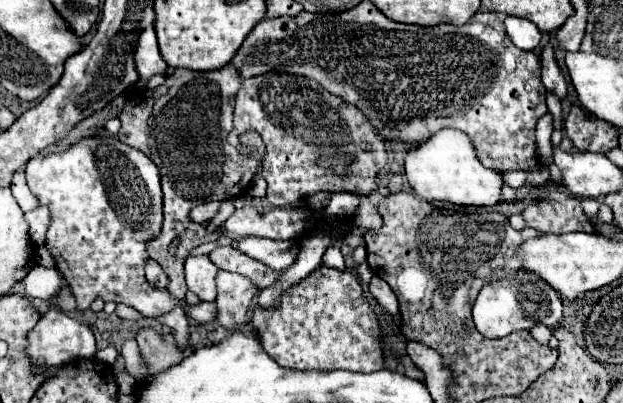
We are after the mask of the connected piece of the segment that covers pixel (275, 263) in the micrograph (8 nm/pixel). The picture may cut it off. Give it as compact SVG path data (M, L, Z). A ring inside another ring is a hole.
M260 236L238 238L236 248L244 252L246 256L266 264L272 270L286 268L290 262L296 260L296 254L298 254L298 244L294 242L276 242L276 240L260 238Z

